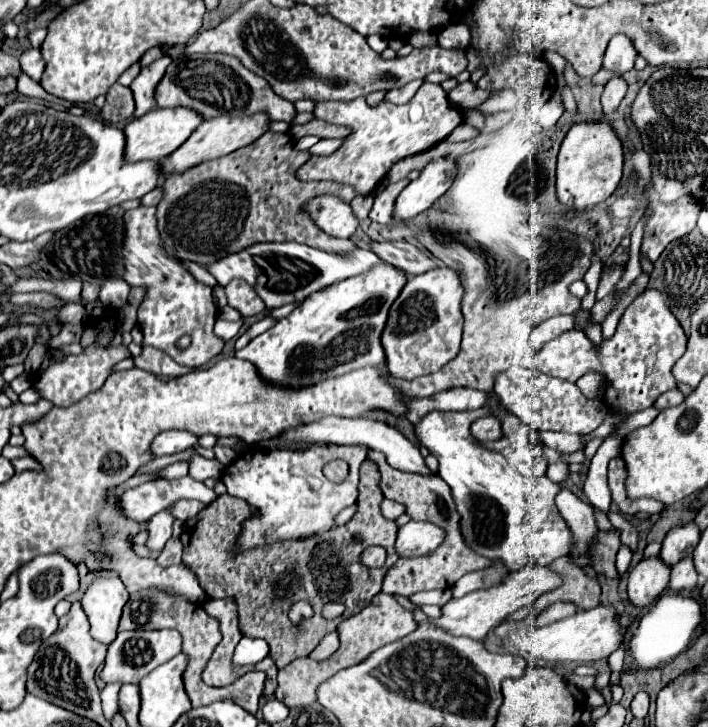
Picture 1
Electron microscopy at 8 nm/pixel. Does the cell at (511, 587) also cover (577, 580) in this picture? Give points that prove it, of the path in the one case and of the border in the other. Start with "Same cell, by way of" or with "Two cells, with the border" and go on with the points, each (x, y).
Two cells, with the border (532, 604), (542, 594), (561, 586), (562, 578), (560, 575)

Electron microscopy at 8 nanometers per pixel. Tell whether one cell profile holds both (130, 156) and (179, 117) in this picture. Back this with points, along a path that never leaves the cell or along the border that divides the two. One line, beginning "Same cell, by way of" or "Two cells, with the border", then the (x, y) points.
Same cell, by way of (160, 143)

